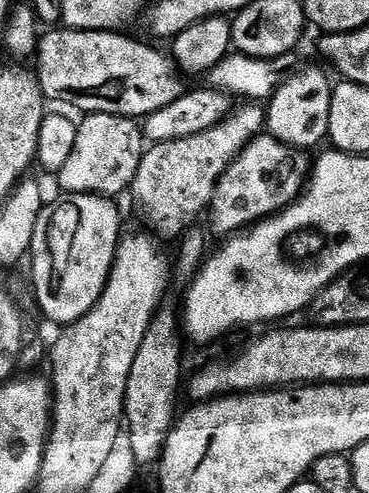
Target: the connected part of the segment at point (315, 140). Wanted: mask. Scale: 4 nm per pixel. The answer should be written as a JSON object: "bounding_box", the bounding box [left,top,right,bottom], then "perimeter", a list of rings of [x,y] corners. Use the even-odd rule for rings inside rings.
{"bounding_box":[266,68,333,151],"perimeter":[[[302,68],[289,80],[284,81],[280,89],[266,102],[266,132],[281,143],[300,151],[311,151],[314,145],[319,145],[322,141],[326,142],[332,88],[333,81],[330,81],[321,70]]]}

